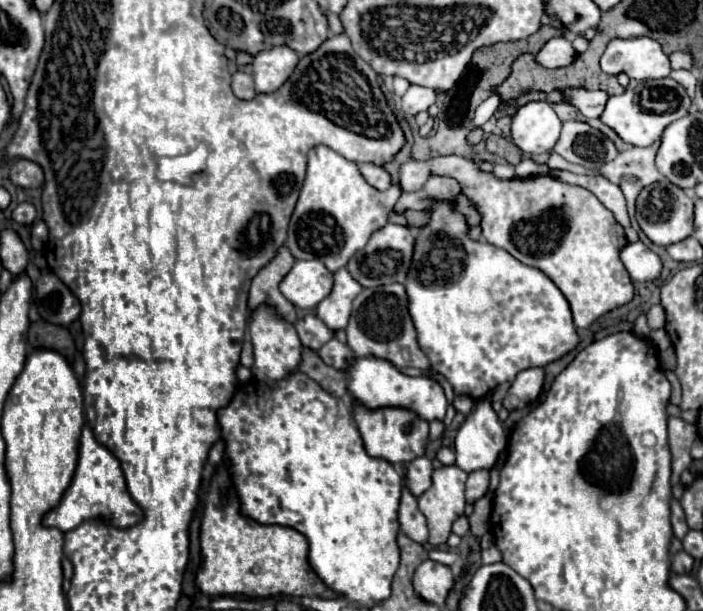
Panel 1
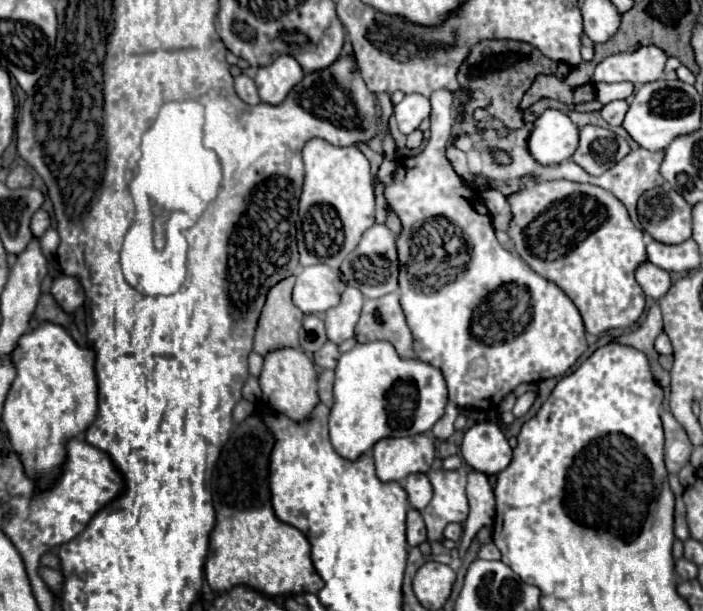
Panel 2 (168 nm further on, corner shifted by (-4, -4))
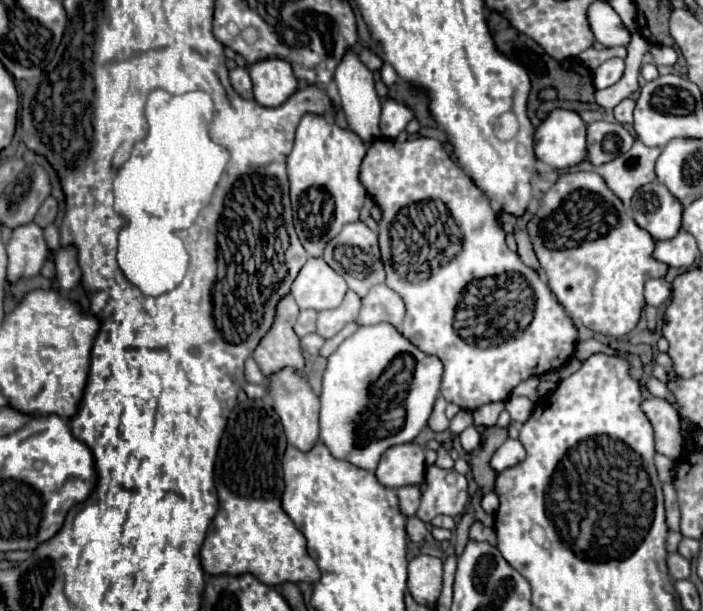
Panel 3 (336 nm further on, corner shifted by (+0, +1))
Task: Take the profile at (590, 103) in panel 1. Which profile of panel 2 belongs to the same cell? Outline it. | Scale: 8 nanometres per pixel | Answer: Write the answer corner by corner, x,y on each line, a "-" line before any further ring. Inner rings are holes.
615,100
615,102
611,102
611,104
605,104
599,114
601,114
601,118
603,118
609,126
621,126
627,108
629,108
627,100

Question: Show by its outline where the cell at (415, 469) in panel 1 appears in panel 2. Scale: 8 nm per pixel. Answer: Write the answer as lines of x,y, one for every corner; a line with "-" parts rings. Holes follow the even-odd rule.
411,474
403,480
403,488
409,496
409,504
415,510
423,510
433,498
433,486
427,480
427,474

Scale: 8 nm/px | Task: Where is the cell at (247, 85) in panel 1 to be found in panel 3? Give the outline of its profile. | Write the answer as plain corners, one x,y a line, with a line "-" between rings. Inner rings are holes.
237,67
237,69
229,71
229,79
231,79
233,89
235,89
243,99
253,99
253,89
251,89
251,79
249,79
247,69

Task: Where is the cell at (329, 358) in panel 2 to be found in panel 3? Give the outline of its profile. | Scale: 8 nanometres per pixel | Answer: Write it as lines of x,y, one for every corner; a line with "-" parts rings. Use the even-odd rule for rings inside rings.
311,333
311,335
305,335
301,339
301,349
311,353
311,355
319,355
319,349
323,347
323,343
325,343
323,337
319,337
317,333

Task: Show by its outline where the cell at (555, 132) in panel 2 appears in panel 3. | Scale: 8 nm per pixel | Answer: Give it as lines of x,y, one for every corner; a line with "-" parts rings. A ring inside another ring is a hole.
551,111
537,127
535,155
553,169
575,167
587,157
587,125
575,111

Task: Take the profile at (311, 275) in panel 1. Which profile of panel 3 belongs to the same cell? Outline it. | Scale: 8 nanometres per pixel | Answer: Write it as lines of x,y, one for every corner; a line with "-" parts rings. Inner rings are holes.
309,259
299,271
291,295
301,309
335,309
347,293
345,279
335,273
323,259

